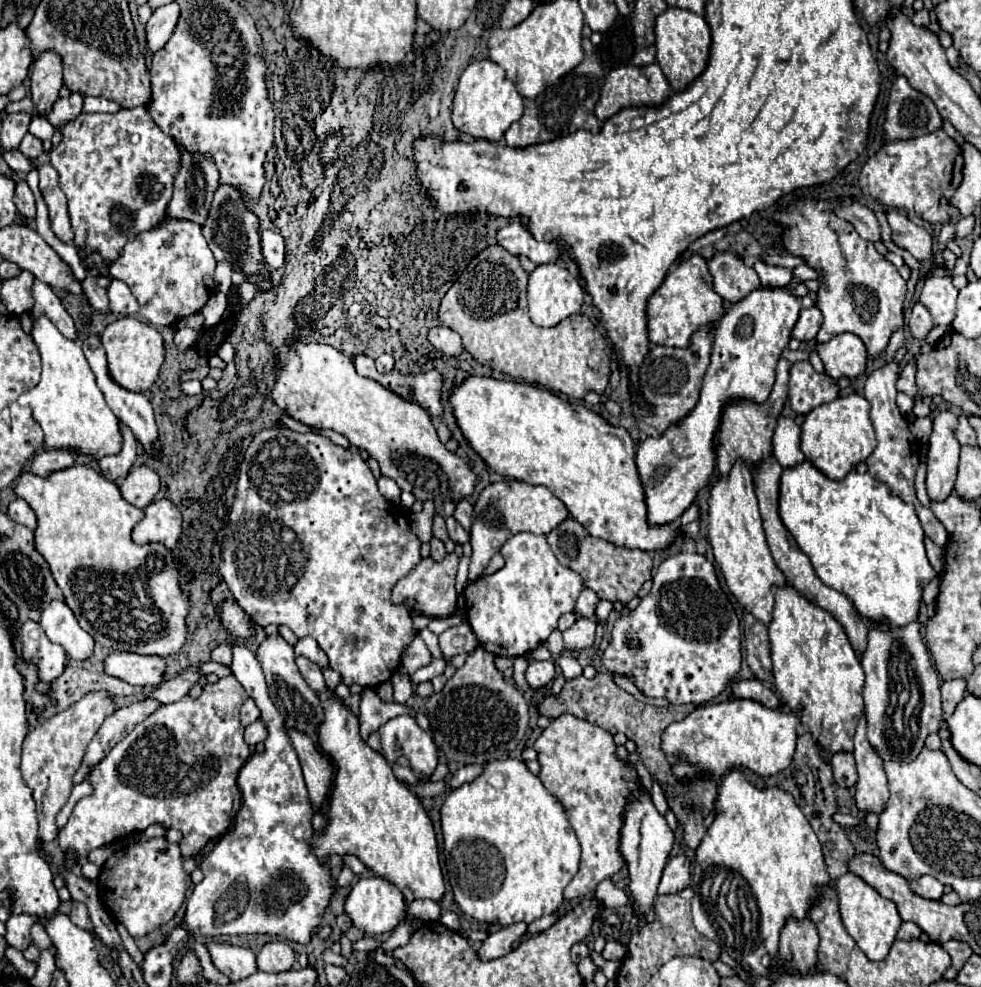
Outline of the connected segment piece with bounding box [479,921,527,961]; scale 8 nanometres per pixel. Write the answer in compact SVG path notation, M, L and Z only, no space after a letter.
M525 921L501 927L497 933L491 933L489 939L483 943L483 947L479 949L479 957L483 961L503 957L505 953L509 953L513 949L515 941L519 941L525 933L527 933L527 923Z

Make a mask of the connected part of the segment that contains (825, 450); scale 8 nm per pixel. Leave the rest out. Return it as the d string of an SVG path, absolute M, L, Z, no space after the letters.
M863 395L837 397L831 403L823 403L807 413L801 425L801 451L807 461L813 461L821 473L833 479L841 479L851 473L857 463L865 461L875 449L875 431L869 419L869 403Z

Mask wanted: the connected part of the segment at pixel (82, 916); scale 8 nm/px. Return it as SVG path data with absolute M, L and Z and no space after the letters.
M73 901L73 907L71 907L71 911L69 911L69 919L71 919L77 927L81 927L81 929L85 929L85 931L91 931L91 929L93 929L85 905L81 905L79 901Z

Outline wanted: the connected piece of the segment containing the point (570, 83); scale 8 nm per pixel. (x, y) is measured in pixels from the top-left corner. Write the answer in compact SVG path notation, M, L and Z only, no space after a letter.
M583 39L583 53L585 53L585 59L573 71L561 77L555 85L547 87L539 97L525 99L523 117L515 121L505 133L505 141L509 147L527 147L533 143L551 141L551 139L575 133L579 129L587 129L591 133L599 131L599 121L593 113L593 107L599 99L605 73L595 55L595 47L591 45L589 39Z

